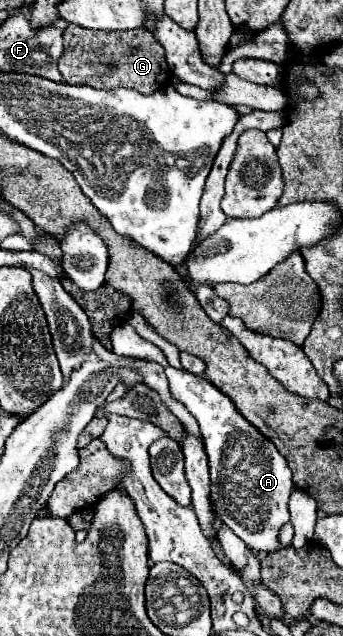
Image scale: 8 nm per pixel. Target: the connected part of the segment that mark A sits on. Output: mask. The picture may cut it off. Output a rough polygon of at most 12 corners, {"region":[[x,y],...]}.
{"region":[[165,367],[197,419],[217,517],[275,553],[291,469],[213,383]]}

